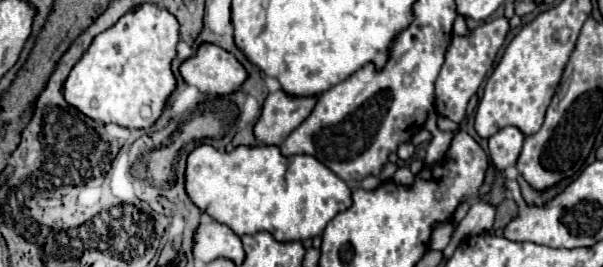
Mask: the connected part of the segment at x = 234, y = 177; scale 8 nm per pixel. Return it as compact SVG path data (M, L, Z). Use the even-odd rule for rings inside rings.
M202 143L202 145L198 145L198 147L188 155L188 159L186 159L184 187L186 187L186 193L188 193L190 201L192 201L200 211L208 213L208 215L210 215L212 219L216 219L218 223L228 225L236 235L246 235L246 233L252 235L252 233L258 233L258 231L268 231L268 233L272 233L278 241L304 241L304 239L316 237L316 235L320 235L320 233L324 231L324 227L328 225L328 221L330 221L336 213L346 211L346 209L352 205L348 185L346 185L336 173L332 173L326 165L322 165L316 157L312 157L312 155L292 155L292 157L284 157L276 145L238 145L238 147L234 147L232 151L220 153L220 149Z

